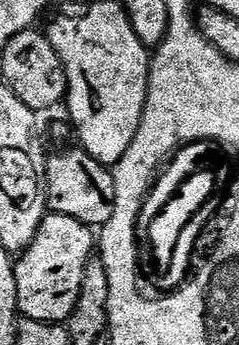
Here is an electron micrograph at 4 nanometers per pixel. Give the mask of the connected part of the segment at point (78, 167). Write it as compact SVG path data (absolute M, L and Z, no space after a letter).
M73 145L65 155L49 154L48 165L48 209L49 212L74 217L87 227L105 227L114 213L114 177L109 168L102 166L83 147Z

